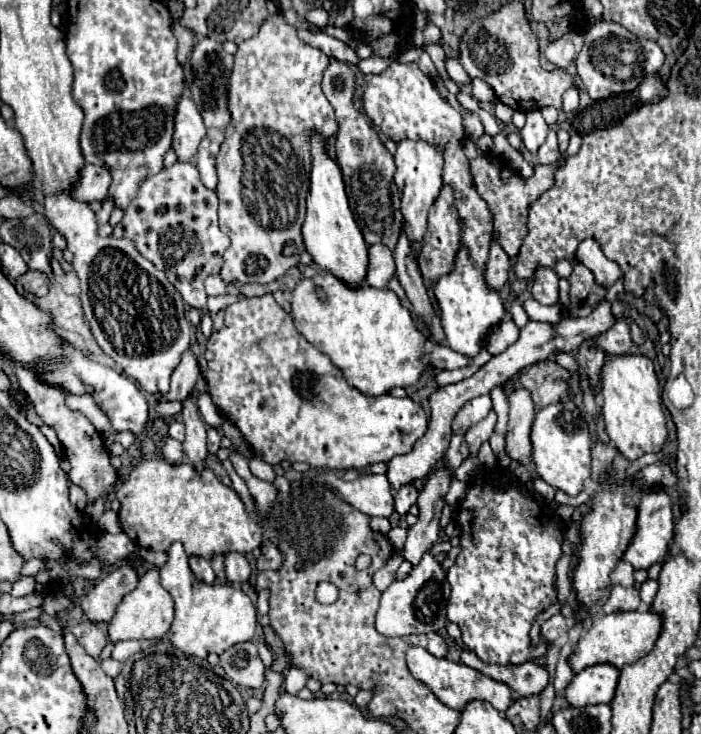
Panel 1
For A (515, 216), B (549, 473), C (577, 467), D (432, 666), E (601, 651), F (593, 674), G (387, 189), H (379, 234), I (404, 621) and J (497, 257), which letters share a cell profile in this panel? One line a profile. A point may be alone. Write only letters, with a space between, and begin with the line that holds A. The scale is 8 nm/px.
A
B C
D
E
F
G H
I
J

